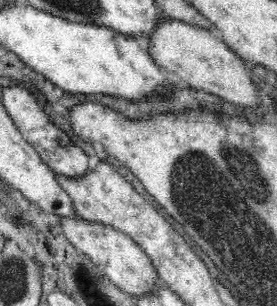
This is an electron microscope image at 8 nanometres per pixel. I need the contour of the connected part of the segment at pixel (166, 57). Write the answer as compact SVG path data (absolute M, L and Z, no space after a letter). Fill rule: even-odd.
M166 18L166 21L162 20L161 22L158 25L158 31L154 32L151 38L148 38L147 49L160 67L164 67L166 71L170 71L173 75L178 75L179 79L190 88L214 94L220 99L226 99L226 105L234 103L233 107L256 107L260 103L258 95L256 95L256 91L260 92L260 89L254 87L250 66L227 46L219 35L214 31L188 25L180 20Z

